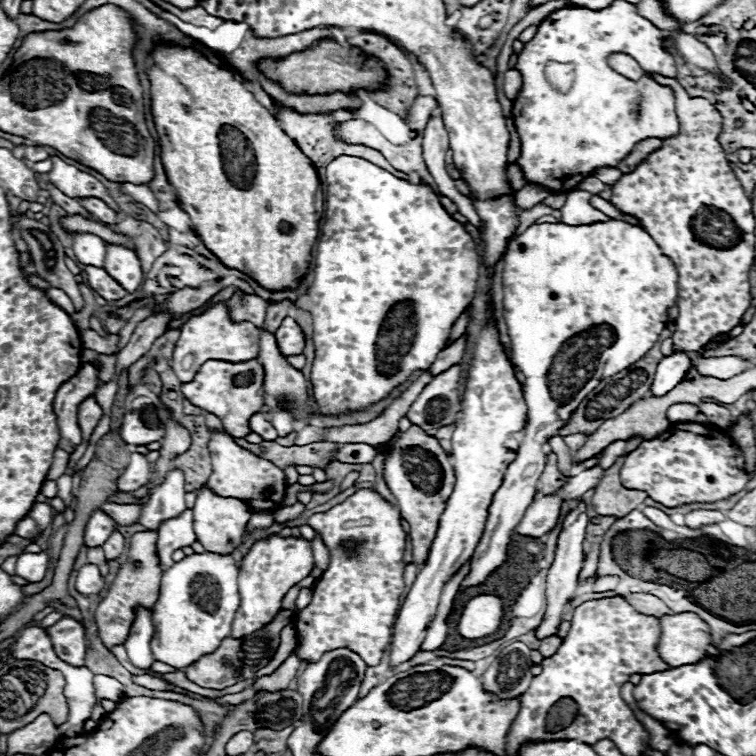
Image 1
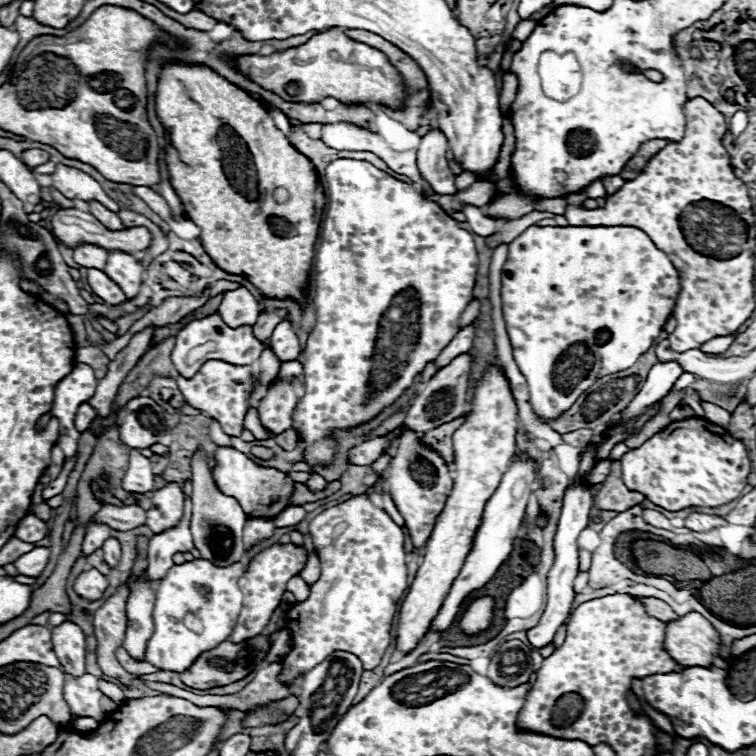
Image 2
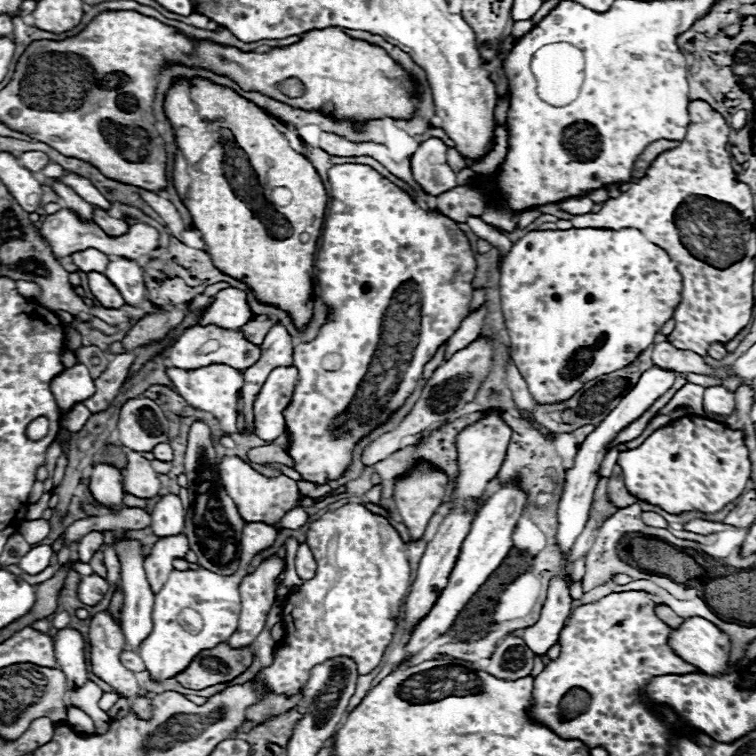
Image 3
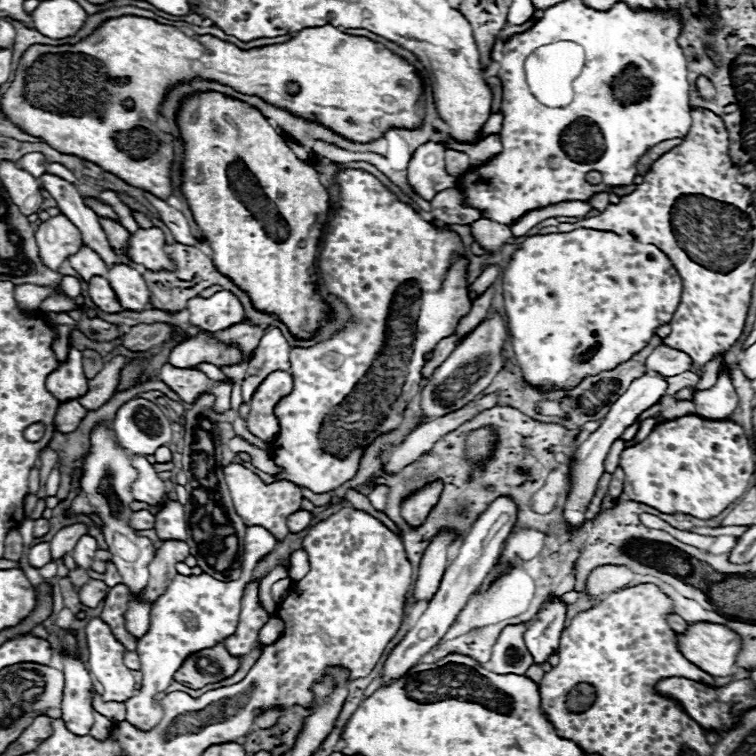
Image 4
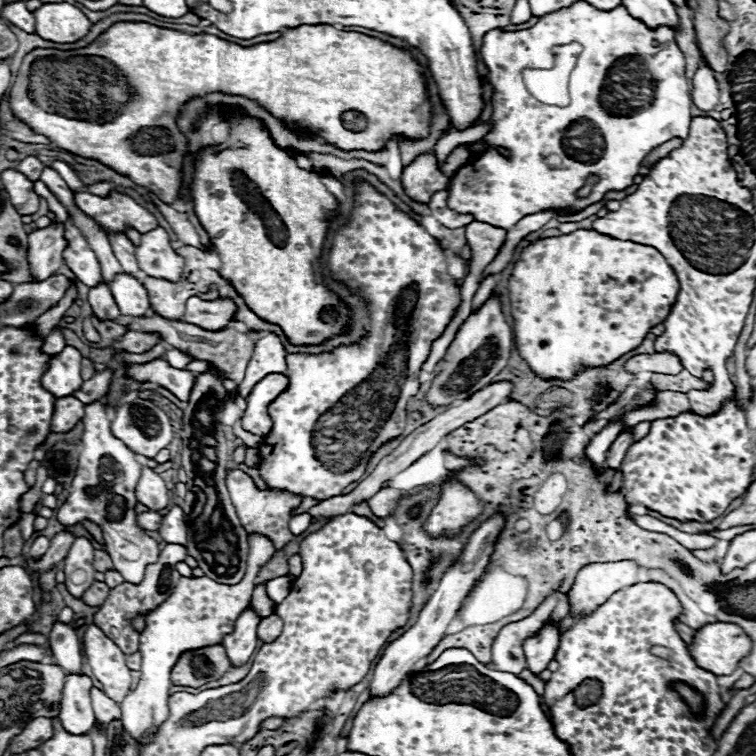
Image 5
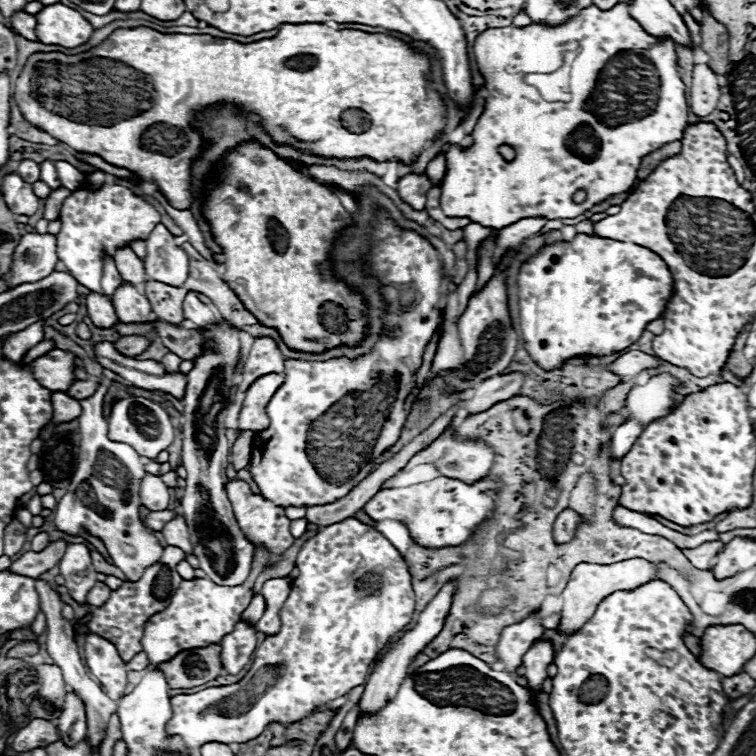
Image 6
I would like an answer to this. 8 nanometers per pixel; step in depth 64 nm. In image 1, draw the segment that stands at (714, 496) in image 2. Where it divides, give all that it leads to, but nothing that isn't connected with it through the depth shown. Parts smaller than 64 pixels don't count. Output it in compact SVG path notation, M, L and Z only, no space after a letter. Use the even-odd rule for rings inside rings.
M678 422L678 424L672 424L666 432L658 434L652 440L644 440L636 450L628 452L620 470L620 480L626 488L642 490L654 502L660 502L666 508L676 508L676 506L694 504L694 502L708 504L708 502L726 500L744 490L744 486L748 484L748 472L746 472L742 448L722 428L714 424Z

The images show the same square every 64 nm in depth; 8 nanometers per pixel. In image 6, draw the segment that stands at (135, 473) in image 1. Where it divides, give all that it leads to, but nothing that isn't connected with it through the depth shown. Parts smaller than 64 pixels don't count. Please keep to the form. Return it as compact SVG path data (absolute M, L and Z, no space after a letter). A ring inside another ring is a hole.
M146 474L140 484L140 500L152 512L166 510L170 504L170 488L160 480L160 476Z

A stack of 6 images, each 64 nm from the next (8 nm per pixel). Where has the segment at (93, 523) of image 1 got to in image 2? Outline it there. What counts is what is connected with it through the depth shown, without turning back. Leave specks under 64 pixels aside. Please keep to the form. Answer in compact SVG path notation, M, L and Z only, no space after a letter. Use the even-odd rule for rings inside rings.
M88 526L82 542L82 556L90 556L98 548L102 548L102 544L110 538L110 532L112 530L108 526Z

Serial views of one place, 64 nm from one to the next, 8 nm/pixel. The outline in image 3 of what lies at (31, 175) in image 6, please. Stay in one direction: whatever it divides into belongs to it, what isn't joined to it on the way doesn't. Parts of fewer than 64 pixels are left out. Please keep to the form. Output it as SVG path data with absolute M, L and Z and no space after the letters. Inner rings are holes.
M24 152L18 158L18 164L26 164L26 168L30 168L30 172L40 172L46 164L48 164L48 156L44 152Z

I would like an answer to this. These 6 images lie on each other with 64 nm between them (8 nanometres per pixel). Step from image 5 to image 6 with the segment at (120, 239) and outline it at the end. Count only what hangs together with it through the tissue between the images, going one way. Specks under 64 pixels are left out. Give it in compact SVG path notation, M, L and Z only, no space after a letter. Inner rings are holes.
M128 246L116 250L114 260L116 260L116 264L118 264L118 274L122 276L124 282L134 284L134 286L146 282L144 264L140 262L140 258L138 258L138 256L128 248Z

